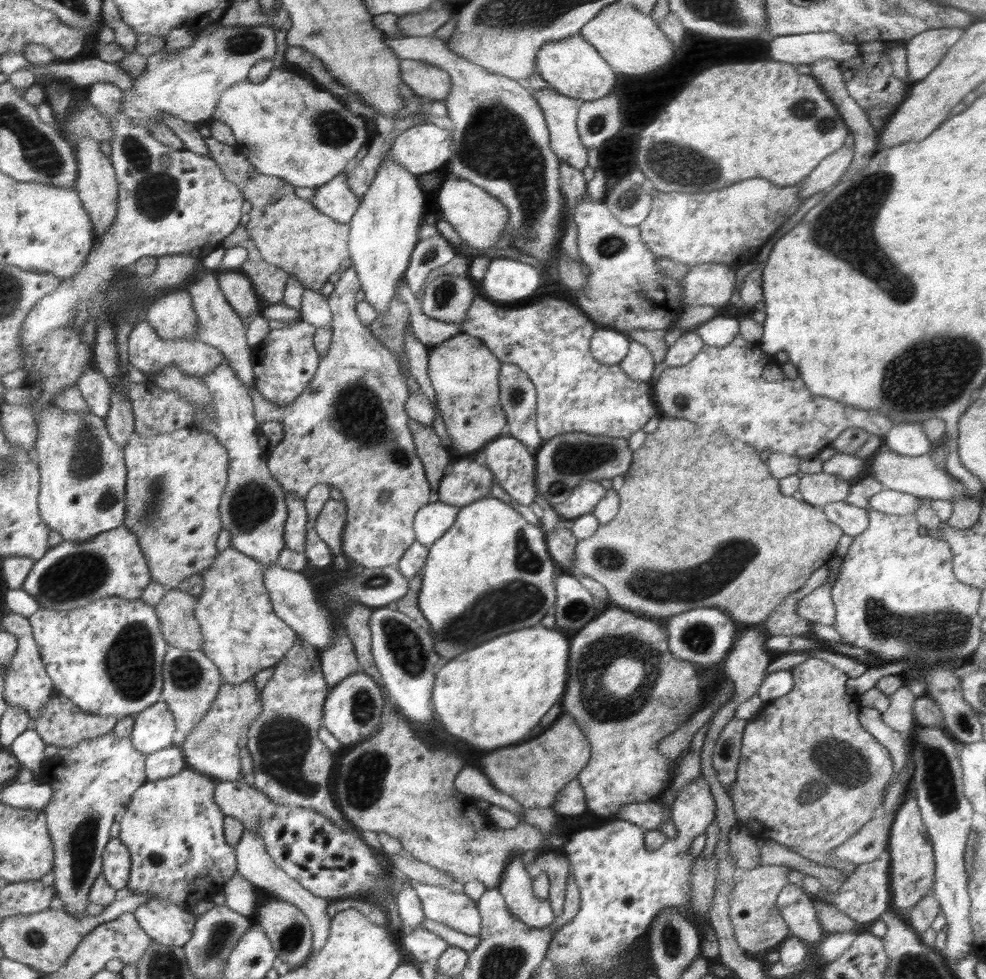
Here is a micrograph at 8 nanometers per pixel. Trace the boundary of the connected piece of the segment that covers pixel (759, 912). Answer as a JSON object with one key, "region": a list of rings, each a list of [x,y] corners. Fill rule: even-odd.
{"region":[[[784,864],[760,865],[746,870],[738,875],[736,884],[729,894],[729,917],[734,936],[750,957],[762,956],[790,934],[788,925],[776,906],[777,896],[787,883],[786,876],[789,871],[790,866]]]}

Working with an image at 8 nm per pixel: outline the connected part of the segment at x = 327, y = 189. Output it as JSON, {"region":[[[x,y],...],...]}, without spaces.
{"region":[[[342,172],[324,186],[318,186],[310,199],[316,208],[326,216],[346,224],[352,218],[360,204],[361,197],[356,196],[346,182],[346,174]]]}

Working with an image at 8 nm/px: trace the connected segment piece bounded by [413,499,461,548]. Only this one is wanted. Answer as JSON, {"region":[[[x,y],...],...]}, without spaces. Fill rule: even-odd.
{"region":[[[436,499],[416,512],[414,520],[415,541],[429,548],[444,536],[458,517],[460,507],[442,504]]]}

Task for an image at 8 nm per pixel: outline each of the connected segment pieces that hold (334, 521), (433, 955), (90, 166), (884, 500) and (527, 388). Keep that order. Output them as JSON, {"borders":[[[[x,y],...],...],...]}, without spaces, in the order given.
{"borders":[[[[332,498],[328,499],[322,512],[314,522],[314,530],[319,538],[329,547],[333,555],[334,570],[344,572],[348,562],[342,556],[342,536],[347,522],[347,505]]],[[[423,926],[416,927],[416,929],[402,927],[400,942],[419,962],[438,960],[448,947],[444,939]]],[[[82,140],[74,145],[74,152],[78,155],[79,178],[74,188],[79,192],[83,206],[91,216],[95,226],[95,240],[100,240],[110,224],[116,220],[116,208],[118,208],[118,183],[115,170],[110,159],[101,152],[99,146],[92,140]]],[[[886,487],[869,499],[869,510],[888,515],[908,515],[919,510],[920,506],[918,497]]],[[[502,363],[500,374],[498,374],[498,388],[500,406],[504,409],[506,419],[508,419],[502,434],[513,436],[520,440],[534,457],[544,442],[536,428],[536,398],[538,398],[538,395],[536,394],[534,383],[530,380],[528,374],[520,369],[518,365]]]]}

